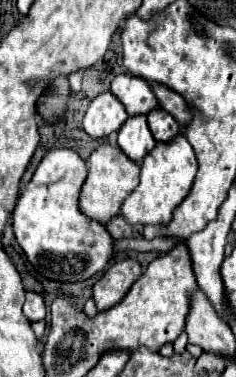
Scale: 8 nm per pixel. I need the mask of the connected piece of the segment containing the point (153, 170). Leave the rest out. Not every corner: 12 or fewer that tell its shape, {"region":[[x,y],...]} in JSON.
{"region":[[182,133],[158,143],[120,207],[130,225],[166,225],[196,177]]}

